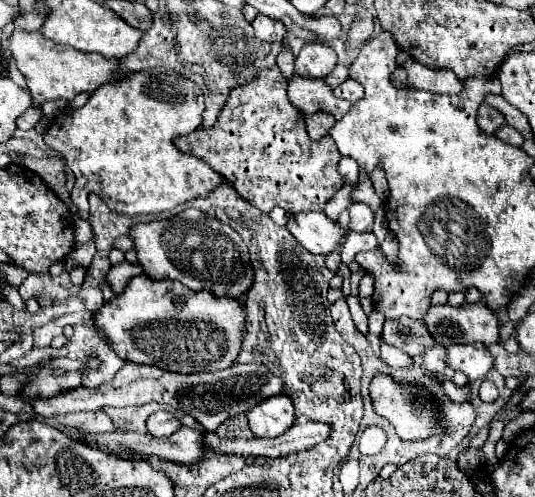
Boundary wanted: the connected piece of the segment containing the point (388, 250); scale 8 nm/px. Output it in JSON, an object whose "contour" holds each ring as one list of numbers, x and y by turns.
{"contour":[[387,232,387,236,385,236,383,244,379,246,379,250,383,252,383,256,385,256,385,260,387,260,389,264,397,266,397,250,399,250,399,242,397,242,397,238,395,238,391,232]]}

